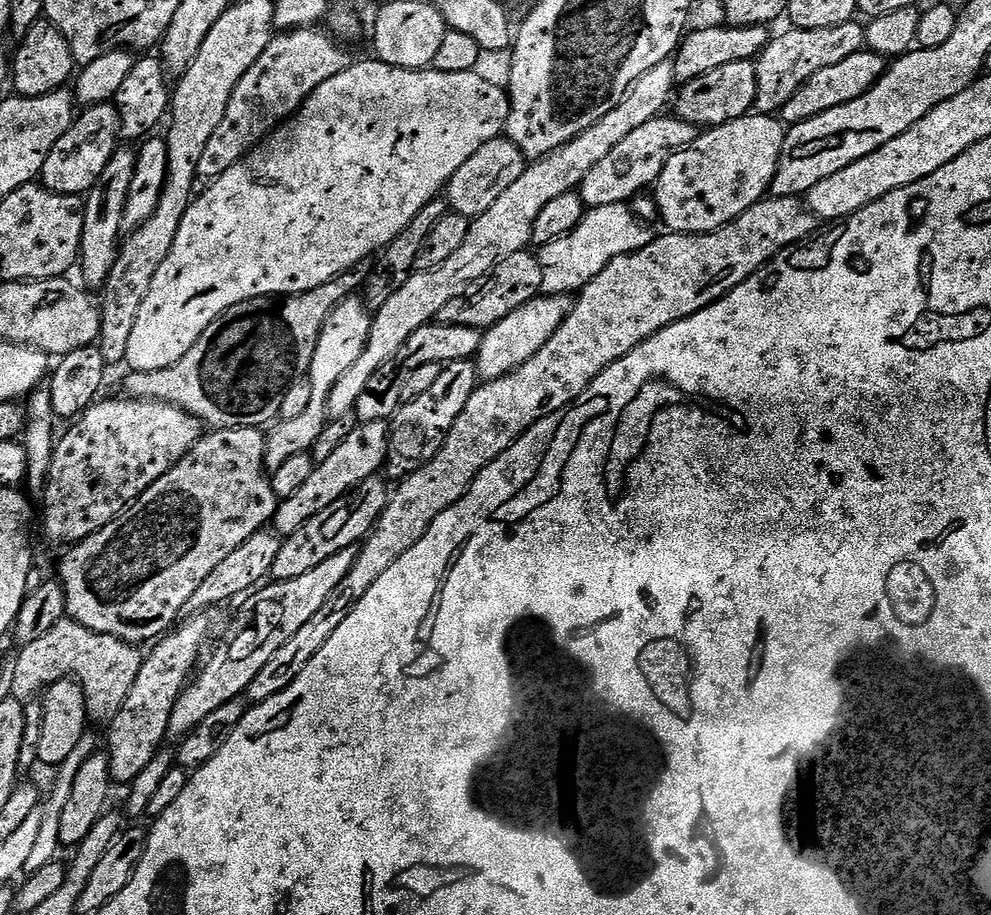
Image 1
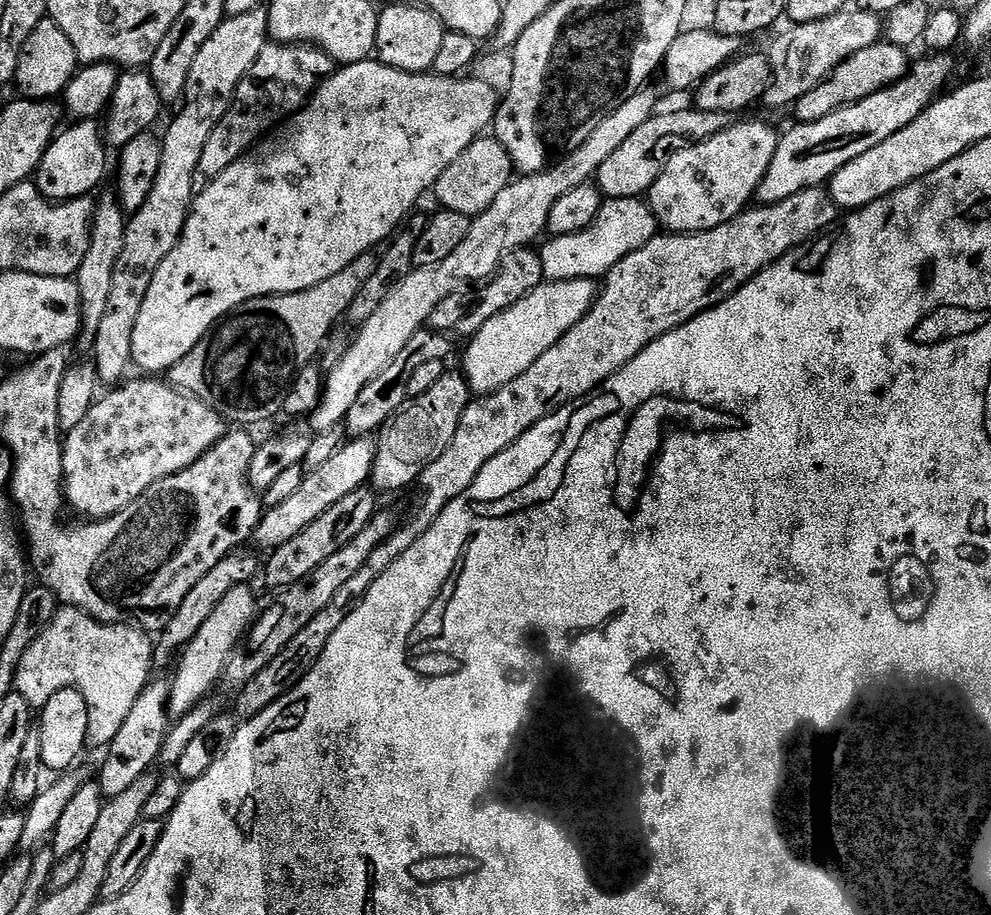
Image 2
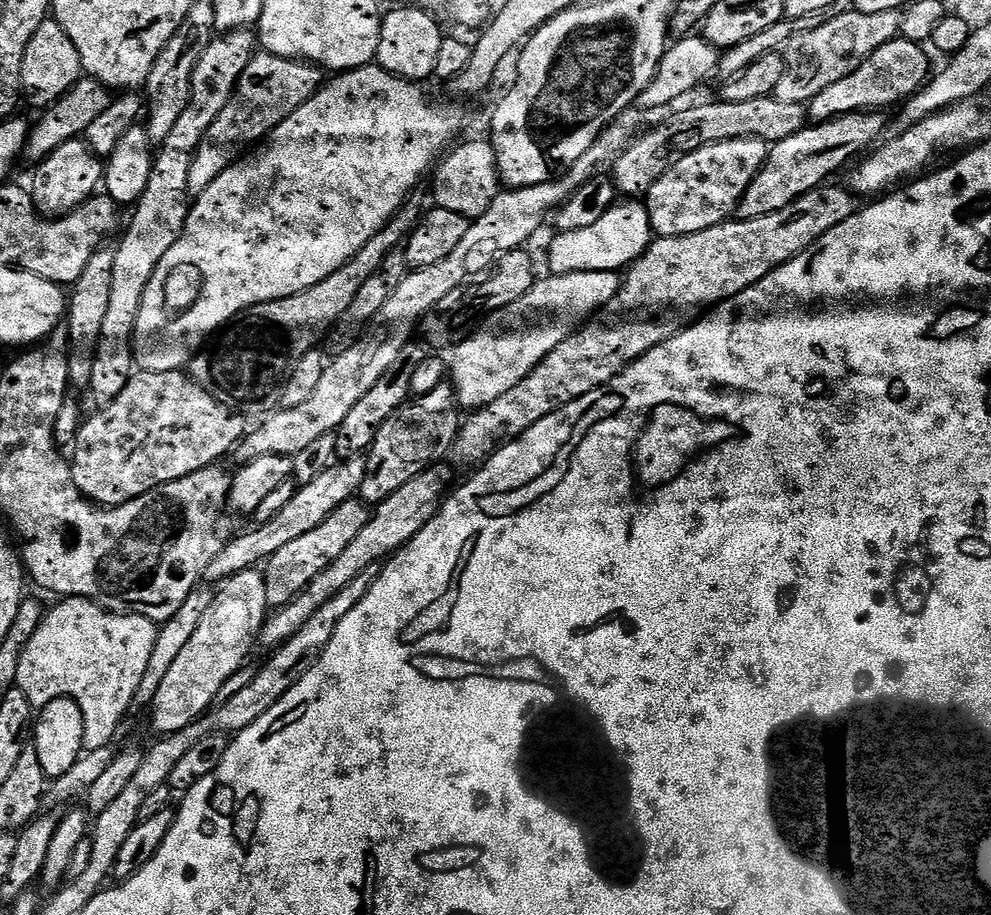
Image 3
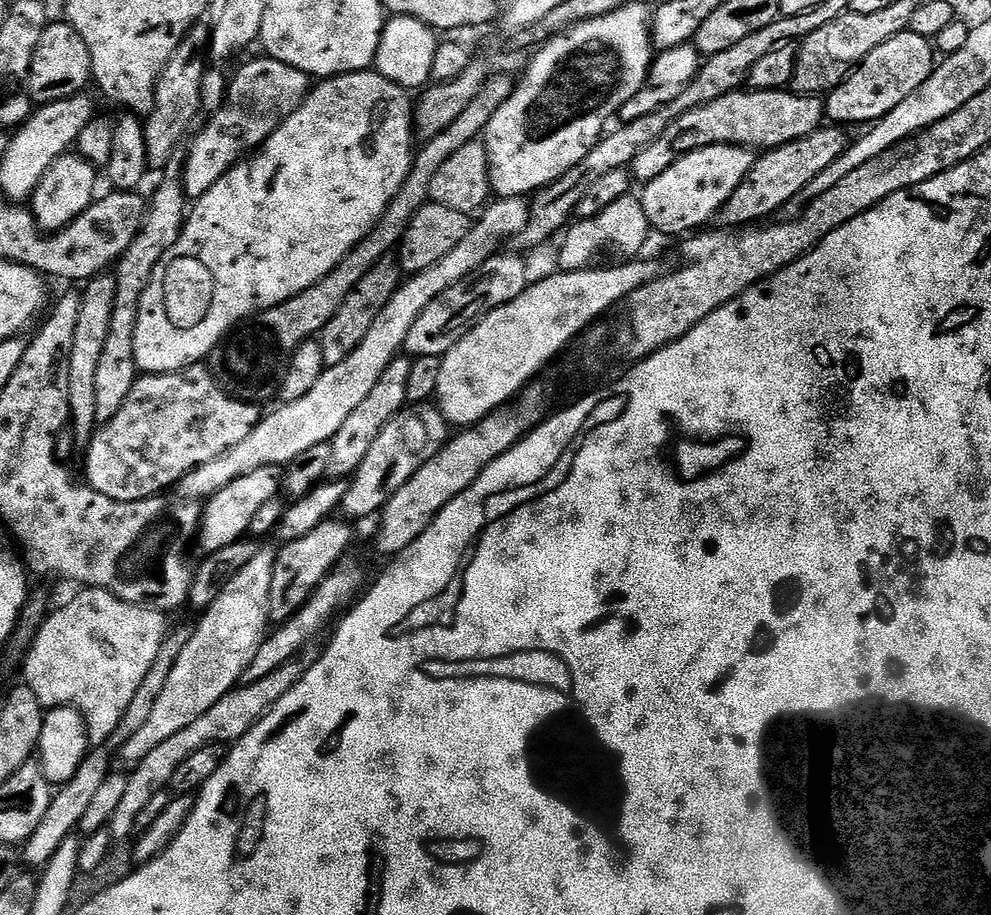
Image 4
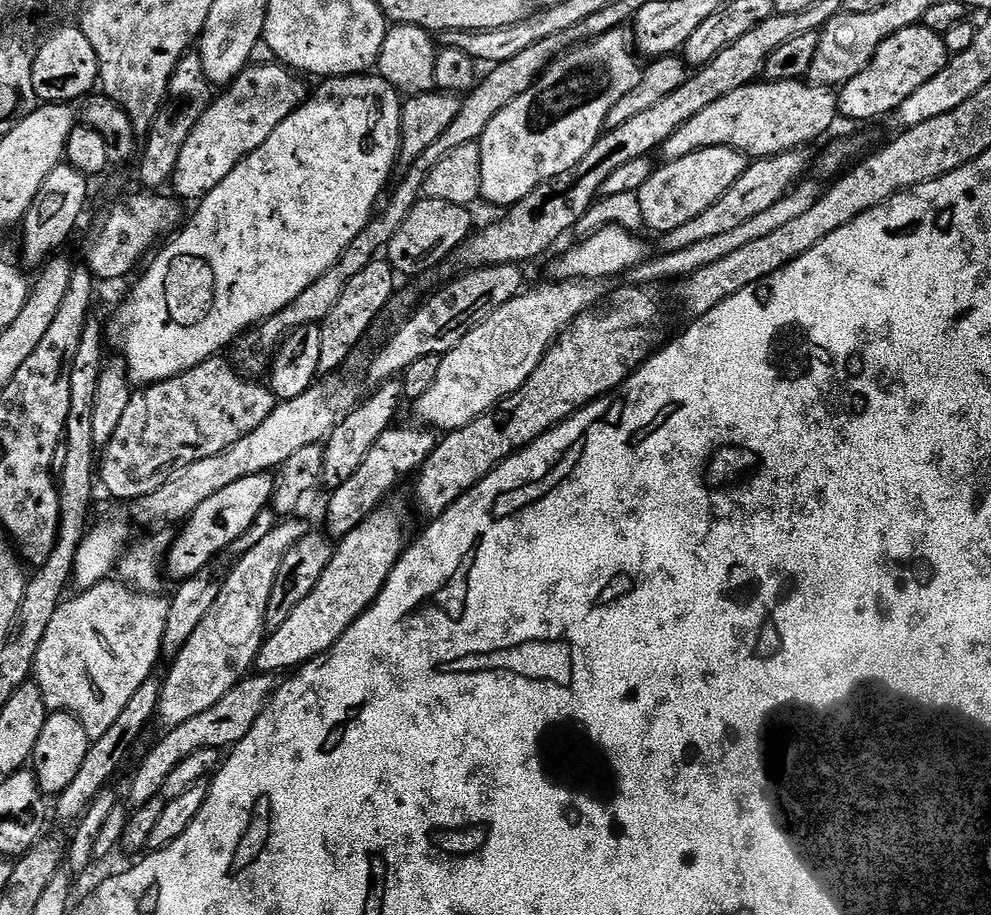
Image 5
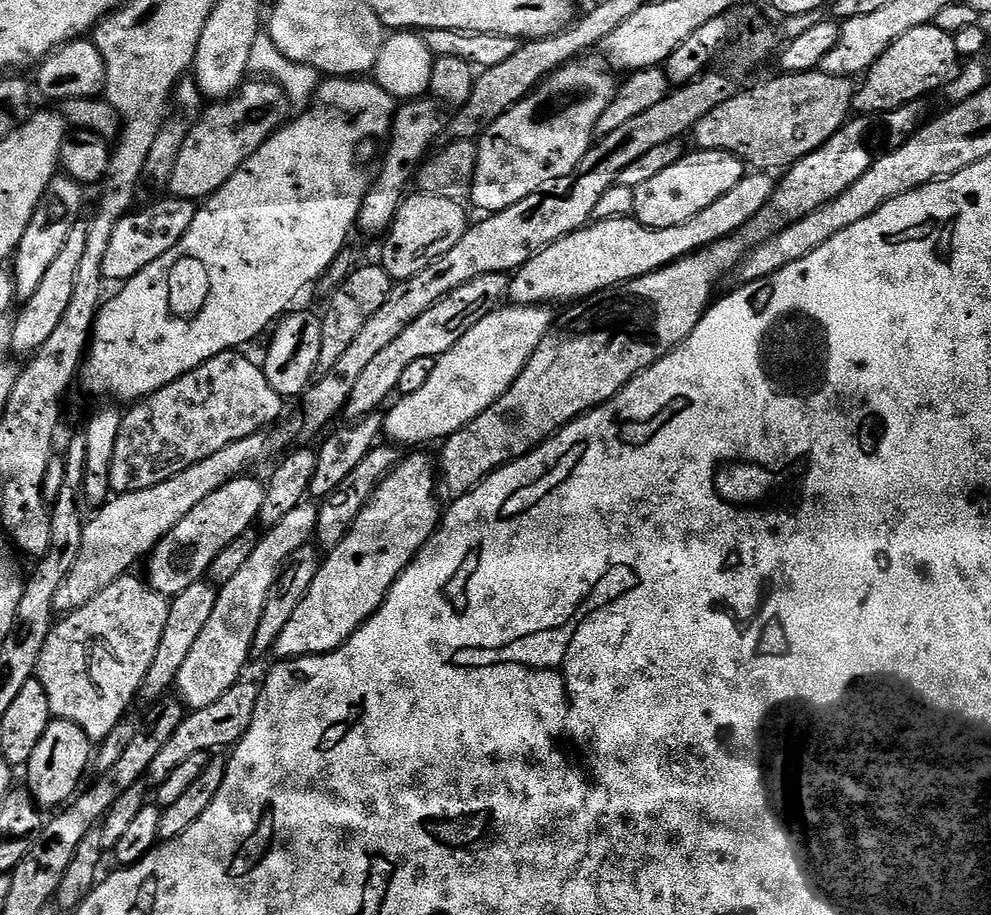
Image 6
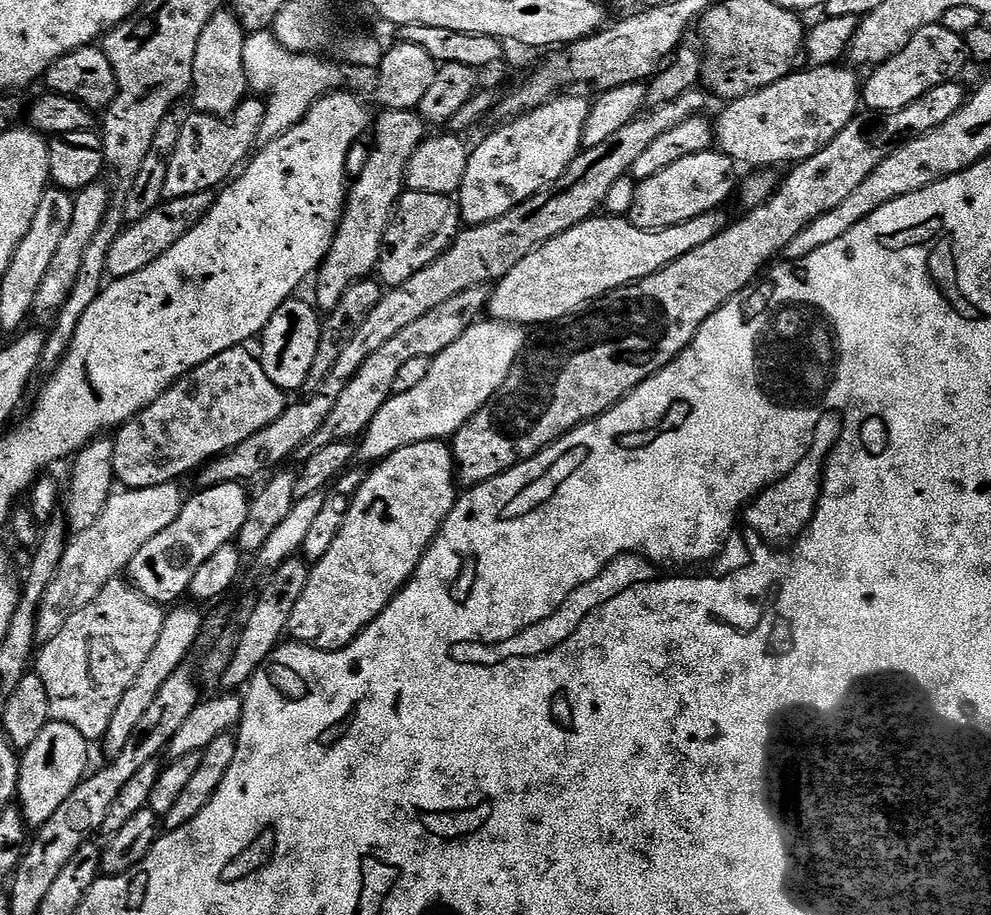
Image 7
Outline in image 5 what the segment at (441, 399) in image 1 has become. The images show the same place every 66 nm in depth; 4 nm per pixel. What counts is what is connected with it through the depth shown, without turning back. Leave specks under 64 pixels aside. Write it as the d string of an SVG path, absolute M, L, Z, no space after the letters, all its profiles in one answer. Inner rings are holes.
M393 426L374 442L370 454L362 461L362 466L342 486L331 489L328 505L324 508L324 528L329 540L339 542L350 530L354 530L370 514L374 514L381 504L389 499L388 491L396 484L396 479L404 480L408 475L419 473L426 458L436 449L437 437L427 427L400 428Z

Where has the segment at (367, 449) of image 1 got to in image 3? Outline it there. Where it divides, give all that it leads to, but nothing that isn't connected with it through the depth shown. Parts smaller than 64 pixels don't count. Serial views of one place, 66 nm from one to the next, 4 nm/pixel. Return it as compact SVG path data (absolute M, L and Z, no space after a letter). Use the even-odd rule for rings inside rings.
M355 456L353 460L332 463L326 470L322 470L322 474L318 474L318 478L314 478L314 482L299 485L294 498L290 498L290 503L283 510L278 510L278 514L274 514L270 522L256 524L249 532L244 532L233 540L231 537L224 543L222 550L218 550L214 562L206 566L204 580L209 585L218 586L234 574L245 572L247 568L263 565L281 546L286 546L294 542L294 538L314 530L314 526L326 522L326 518L330 518L330 514L334 514L338 506L353 499L359 493L362 478L366 478L367 473L368 462L364 456Z

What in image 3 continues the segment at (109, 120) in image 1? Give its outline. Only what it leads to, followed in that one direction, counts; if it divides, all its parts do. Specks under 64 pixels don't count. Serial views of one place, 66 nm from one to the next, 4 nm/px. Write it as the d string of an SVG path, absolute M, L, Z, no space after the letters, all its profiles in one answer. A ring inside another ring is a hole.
M77 138L62 142L46 159L35 165L36 173L32 176L30 191L32 200L41 216L55 218L65 216L75 208L81 208L90 197L97 195L104 178L105 161L92 153L87 139Z

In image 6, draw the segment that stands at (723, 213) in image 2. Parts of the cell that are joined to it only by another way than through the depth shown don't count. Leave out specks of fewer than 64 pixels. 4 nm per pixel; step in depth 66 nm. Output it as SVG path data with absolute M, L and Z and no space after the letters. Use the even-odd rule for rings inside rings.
M692 150L680 157L674 166L666 166L654 178L642 182L642 186L632 189L634 206L632 216L642 226L654 230L666 230L666 226L679 226L694 218L694 214L706 210L722 194L730 194L746 174L746 165L729 152L705 152Z

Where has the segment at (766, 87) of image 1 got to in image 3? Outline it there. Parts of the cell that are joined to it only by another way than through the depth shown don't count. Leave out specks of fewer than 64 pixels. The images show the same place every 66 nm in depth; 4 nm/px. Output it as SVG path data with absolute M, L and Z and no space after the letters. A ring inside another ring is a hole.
M850 11L846 14L838 14L838 18L830 18L822 26L814 30L798 32L788 41L783 49L784 73L782 82L778 82L775 95L782 102L798 102L807 105L826 86L834 86L834 82L846 78L846 74L854 74L854 70L865 60L878 50L878 46L886 46L886 42L897 39L900 36L900 12L887 12L886 14L862 14L858 11Z

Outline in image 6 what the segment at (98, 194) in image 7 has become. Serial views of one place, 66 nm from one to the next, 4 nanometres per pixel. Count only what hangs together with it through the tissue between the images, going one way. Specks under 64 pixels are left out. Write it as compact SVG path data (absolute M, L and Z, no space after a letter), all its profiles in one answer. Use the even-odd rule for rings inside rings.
M76 223L74 230L70 230L66 242L62 242L62 251L54 257L53 264L47 268L46 275L38 285L38 290L34 290L34 296L19 305L20 313L17 314L16 321L12 324L14 351L25 352L25 354L36 352L42 346L42 342L46 342L46 338L54 334L58 322L62 322L62 317L66 314L67 307L70 306L70 298L74 295L74 281L78 279L78 266L82 263L87 237L88 224Z

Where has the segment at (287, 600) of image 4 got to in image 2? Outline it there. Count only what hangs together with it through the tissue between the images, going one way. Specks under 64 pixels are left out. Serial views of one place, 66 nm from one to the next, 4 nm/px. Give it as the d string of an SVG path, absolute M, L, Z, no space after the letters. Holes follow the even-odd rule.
M365 486L354 490L354 494L346 494L342 502L334 502L334 506L330 506L330 510L322 514L322 518L314 518L314 522L310 522L310 526L306 526L306 530L301 530L295 538L290 538L290 542L267 553L268 561L265 559L262 564L262 580L264 576L272 590L289 588L307 580L314 574L314 570L318 570L318 566L322 566L322 562L326 562L326 558L330 558L330 554L338 554L338 550L342 550L342 546L350 542L350 538L362 531L362 526L370 523L378 511L376 499L377 493Z

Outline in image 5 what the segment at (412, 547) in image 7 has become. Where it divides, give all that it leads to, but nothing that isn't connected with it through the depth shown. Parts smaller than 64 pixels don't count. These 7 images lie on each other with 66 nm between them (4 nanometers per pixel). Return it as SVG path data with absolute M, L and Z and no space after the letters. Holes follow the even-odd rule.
M385 502L366 522L335 545L330 566L322 574L318 586L294 606L290 618L282 622L261 643L256 655L255 671L260 674L280 674L283 668L295 670L302 664L323 656L338 642L341 634L376 601L376 596L390 578L390 570L404 552L404 512L393 502Z

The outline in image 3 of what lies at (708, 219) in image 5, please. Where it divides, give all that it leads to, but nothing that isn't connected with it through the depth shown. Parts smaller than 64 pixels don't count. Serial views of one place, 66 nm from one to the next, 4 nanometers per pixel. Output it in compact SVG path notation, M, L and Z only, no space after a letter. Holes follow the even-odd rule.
M865 110L863 112L847 112L844 116L837 116L834 120L813 123L806 126L798 134L790 134L790 138L780 140L771 145L768 150L766 162L758 170L754 182L746 186L746 192L736 206L735 215L741 220L750 218L762 218L762 214L774 214L774 210L782 210L790 206L799 196L805 196L810 190L821 187L825 182L831 181L832 176L848 159L854 157L858 152L863 153L878 136L883 135L886 128L886 120L876 110Z

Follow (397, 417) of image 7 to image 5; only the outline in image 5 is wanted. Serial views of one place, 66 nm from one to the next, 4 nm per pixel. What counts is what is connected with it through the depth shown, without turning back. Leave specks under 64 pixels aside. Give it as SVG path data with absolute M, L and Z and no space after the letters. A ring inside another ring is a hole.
M561 280L551 283L544 284L533 292L525 291L506 302L506 306L494 310L477 328L472 328L470 334L466 334L466 338L462 338L462 342L454 346L454 350L440 357L434 386L430 386L430 390L426 390L426 394L422 394L422 398L414 402L416 416L420 419L417 421L421 425L432 430L441 428L439 431L447 434L474 422L474 418L491 412L500 401L515 394L526 382L526 378L530 378L530 374L534 374L538 362L542 362L548 348L572 320L578 318L578 314L585 312L602 296L601 285L595 280Z

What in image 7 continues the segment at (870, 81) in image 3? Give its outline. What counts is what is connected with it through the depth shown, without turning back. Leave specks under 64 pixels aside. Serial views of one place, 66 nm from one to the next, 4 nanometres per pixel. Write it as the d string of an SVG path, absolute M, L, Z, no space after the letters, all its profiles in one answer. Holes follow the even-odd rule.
M943 22L931 24L906 42L894 58L884 64L877 64L871 69L872 77L862 84L862 104L873 112L893 112L902 110L902 106L910 106L926 90L934 90L934 86L942 86L946 82L957 79L964 64L969 63L968 51L964 48L964 37L954 34L954 30L946 30Z

